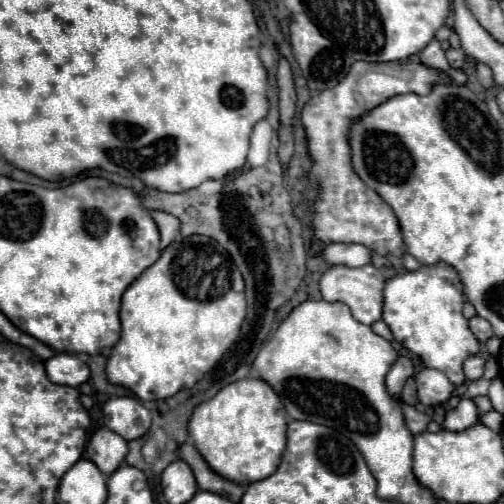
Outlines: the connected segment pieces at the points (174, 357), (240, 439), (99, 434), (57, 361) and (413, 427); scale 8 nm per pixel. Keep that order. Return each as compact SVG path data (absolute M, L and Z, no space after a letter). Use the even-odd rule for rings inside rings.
M191 235L177 237L161 251L161 257L145 269L123 293L121 299L121 339L113 347L107 361L107 377L111 383L131 389L139 399L165 399L181 389L193 387L237 341L247 301L245 283L233 259L211 237Z
M257 377L225 385L213 399L201 403L189 421L189 435L209 467L225 479L249 485L273 475L287 443L287 411L273 387Z
M101 427L91 435L85 453L105 475L111 475L125 461L127 441L115 431Z
M57 353L51 359L45 361L45 371L49 379L57 385L69 385L79 387L89 379L89 367L79 361L75 355L69 353Z
M403 405L403 413L405 413L405 423L411 433L417 435L427 429L427 413L421 413L411 405Z

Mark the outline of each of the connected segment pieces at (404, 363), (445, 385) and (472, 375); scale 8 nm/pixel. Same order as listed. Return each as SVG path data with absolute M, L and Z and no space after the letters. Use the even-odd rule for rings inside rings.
M399 357L397 363L391 367L391 371L387 373L387 389L393 397L399 397L401 395L401 389L405 385L405 381L415 373L415 367L411 363L409 357Z
M425 367L415 375L415 381L417 381L417 397L423 405L445 403L455 389L455 385L439 369Z
M475 355L475 357L469 357L463 365L463 371L465 371L465 377L467 379L481 379L483 371L485 371L485 359Z

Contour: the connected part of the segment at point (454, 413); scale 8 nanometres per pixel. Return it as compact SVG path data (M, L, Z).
M461 399L461 403L455 409L447 411L445 421L443 421L443 429L463 431L463 429L471 427L477 421L479 421L479 413L477 413L475 403L471 399Z

